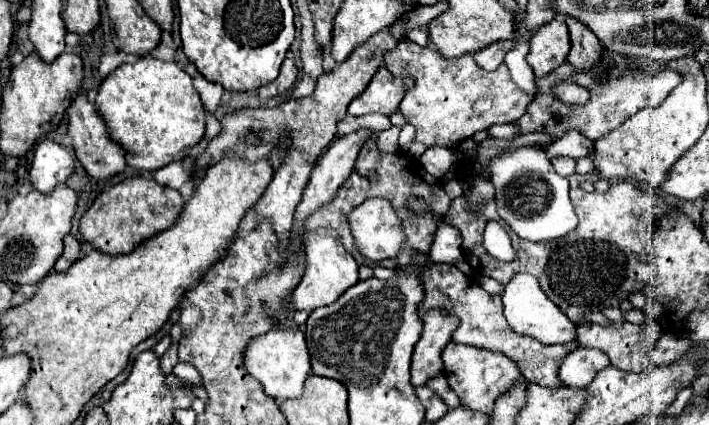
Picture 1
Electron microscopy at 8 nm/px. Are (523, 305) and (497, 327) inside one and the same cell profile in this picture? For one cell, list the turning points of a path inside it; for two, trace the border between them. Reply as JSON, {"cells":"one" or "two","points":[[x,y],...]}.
{"cells":"two","points":[[501,296],[504,317],[508,325],[516,333],[537,339],[537,342],[544,345],[566,344],[576,340]]}

